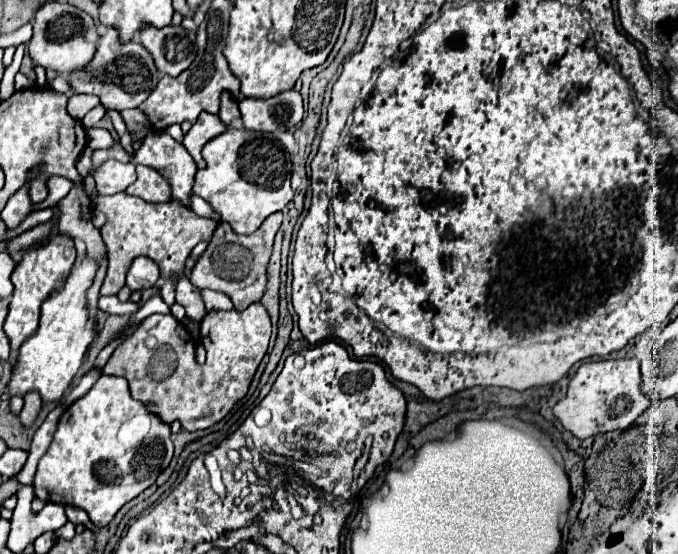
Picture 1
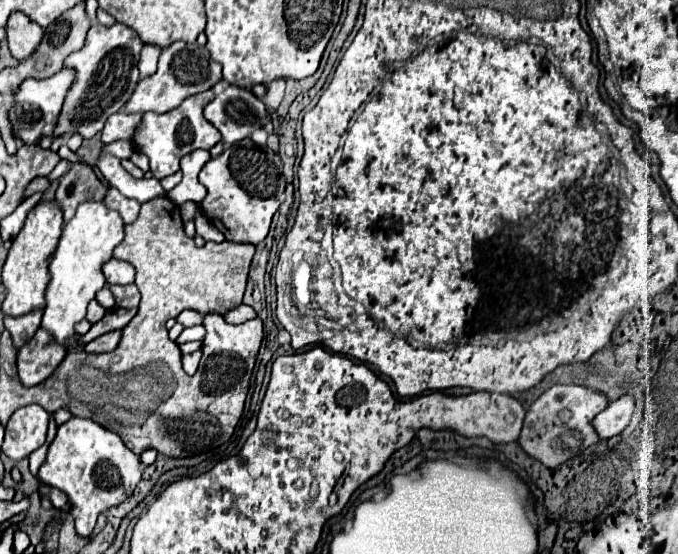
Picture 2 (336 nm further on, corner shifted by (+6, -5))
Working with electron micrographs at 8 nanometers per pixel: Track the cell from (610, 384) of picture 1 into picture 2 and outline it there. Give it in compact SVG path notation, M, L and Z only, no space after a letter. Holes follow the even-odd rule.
M570 384L570 386L552 386L546 390L526 412L524 428L520 434L520 446L530 454L532 458L540 458L542 464L556 468L562 462L574 458L576 454L584 452L588 446L598 442L598 432L592 426L592 420L598 412L602 412L608 406L608 396L600 390ZM560 410L570 410L572 416L568 422L562 422L558 418Z

